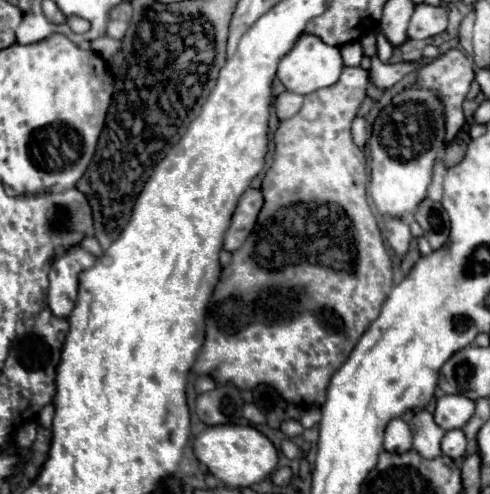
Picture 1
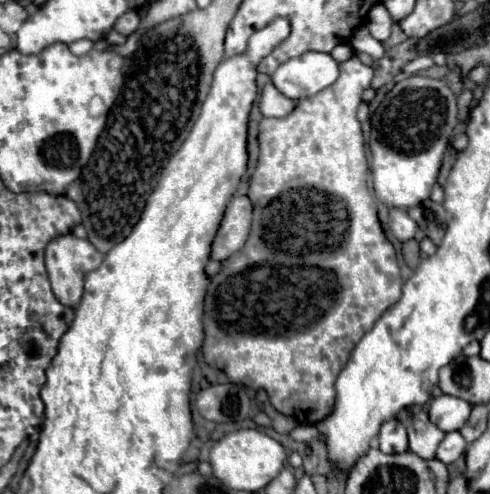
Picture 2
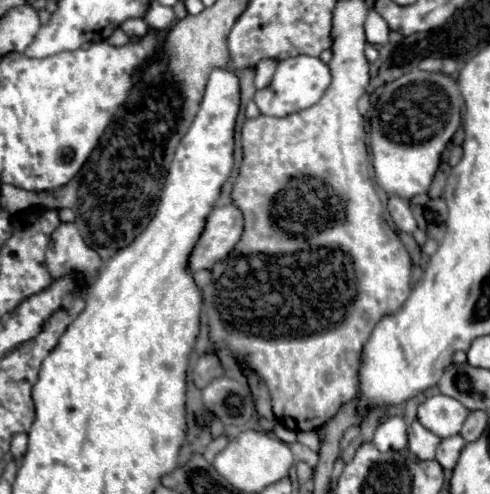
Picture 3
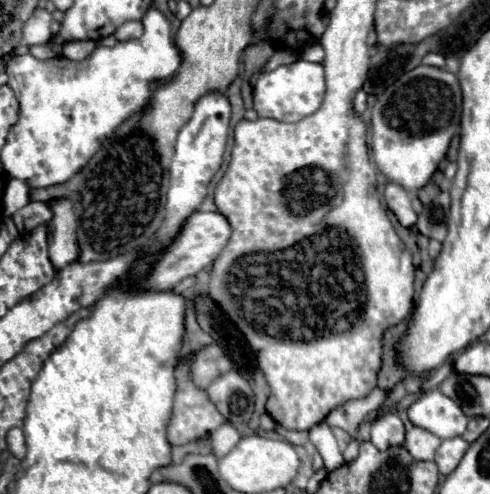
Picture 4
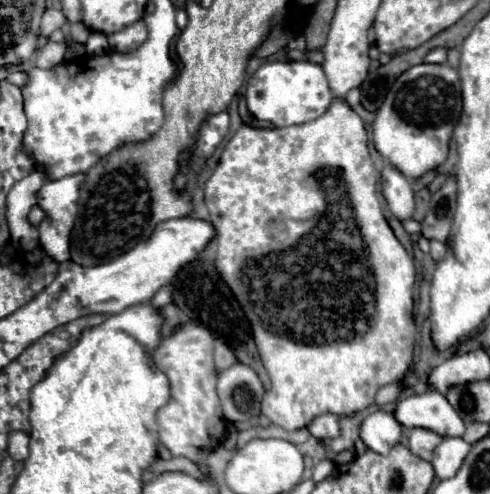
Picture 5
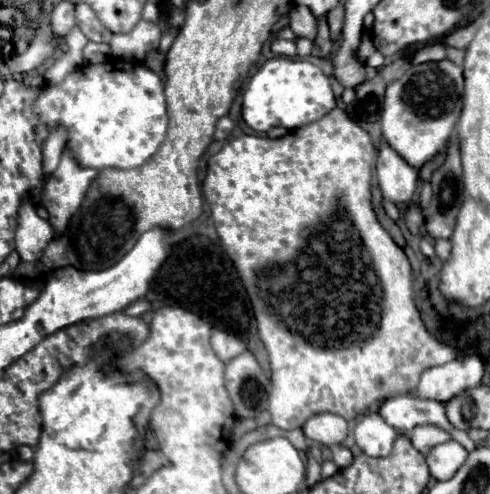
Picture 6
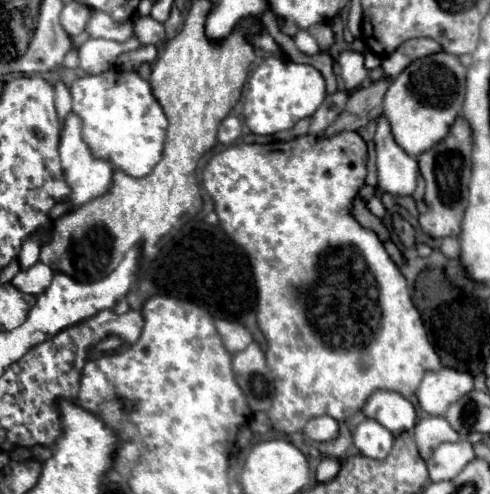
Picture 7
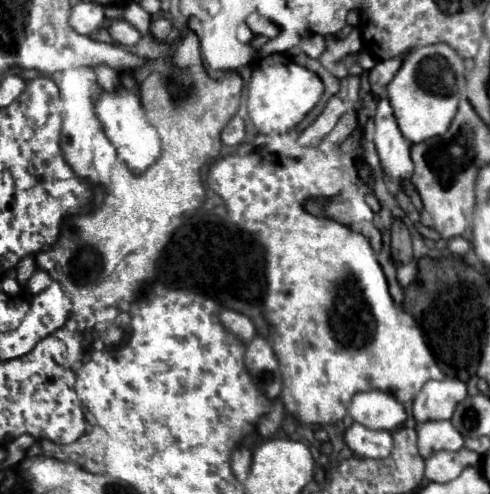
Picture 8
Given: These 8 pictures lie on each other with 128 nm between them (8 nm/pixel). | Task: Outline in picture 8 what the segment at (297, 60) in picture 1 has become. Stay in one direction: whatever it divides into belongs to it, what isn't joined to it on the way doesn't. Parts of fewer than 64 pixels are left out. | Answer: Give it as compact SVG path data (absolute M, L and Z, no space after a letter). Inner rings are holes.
M264 60L252 72L248 84L248 116L260 134L284 134L304 120L304 116L322 98L324 84L308 68L296 62L270 62Z

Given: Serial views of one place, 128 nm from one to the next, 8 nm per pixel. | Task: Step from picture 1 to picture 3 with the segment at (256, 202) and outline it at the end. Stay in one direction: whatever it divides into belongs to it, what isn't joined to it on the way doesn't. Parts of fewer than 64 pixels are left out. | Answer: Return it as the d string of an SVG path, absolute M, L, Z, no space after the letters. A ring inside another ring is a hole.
M232 204L214 208L204 224L204 230L188 258L190 272L210 270L214 262L224 260L242 236L242 216Z

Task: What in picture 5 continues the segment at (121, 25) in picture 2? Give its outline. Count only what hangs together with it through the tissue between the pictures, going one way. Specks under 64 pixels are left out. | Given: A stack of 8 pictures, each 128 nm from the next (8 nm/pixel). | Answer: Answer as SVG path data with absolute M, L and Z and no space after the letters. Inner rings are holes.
M140 20L120 32L110 34L108 42L110 42L110 48L116 52L130 52L130 50L136 50L142 42L146 42L146 38L148 38L148 26L144 20Z

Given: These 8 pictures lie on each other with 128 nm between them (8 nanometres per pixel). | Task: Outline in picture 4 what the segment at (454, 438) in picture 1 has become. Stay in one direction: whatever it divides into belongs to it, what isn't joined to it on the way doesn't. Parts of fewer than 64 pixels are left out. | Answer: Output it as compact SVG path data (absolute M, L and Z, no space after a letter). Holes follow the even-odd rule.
M454 436L454 438L448 438L448 440L442 440L440 448L436 450L436 466L438 470L448 476L462 460L462 456L466 454L468 450L468 442L460 436Z

